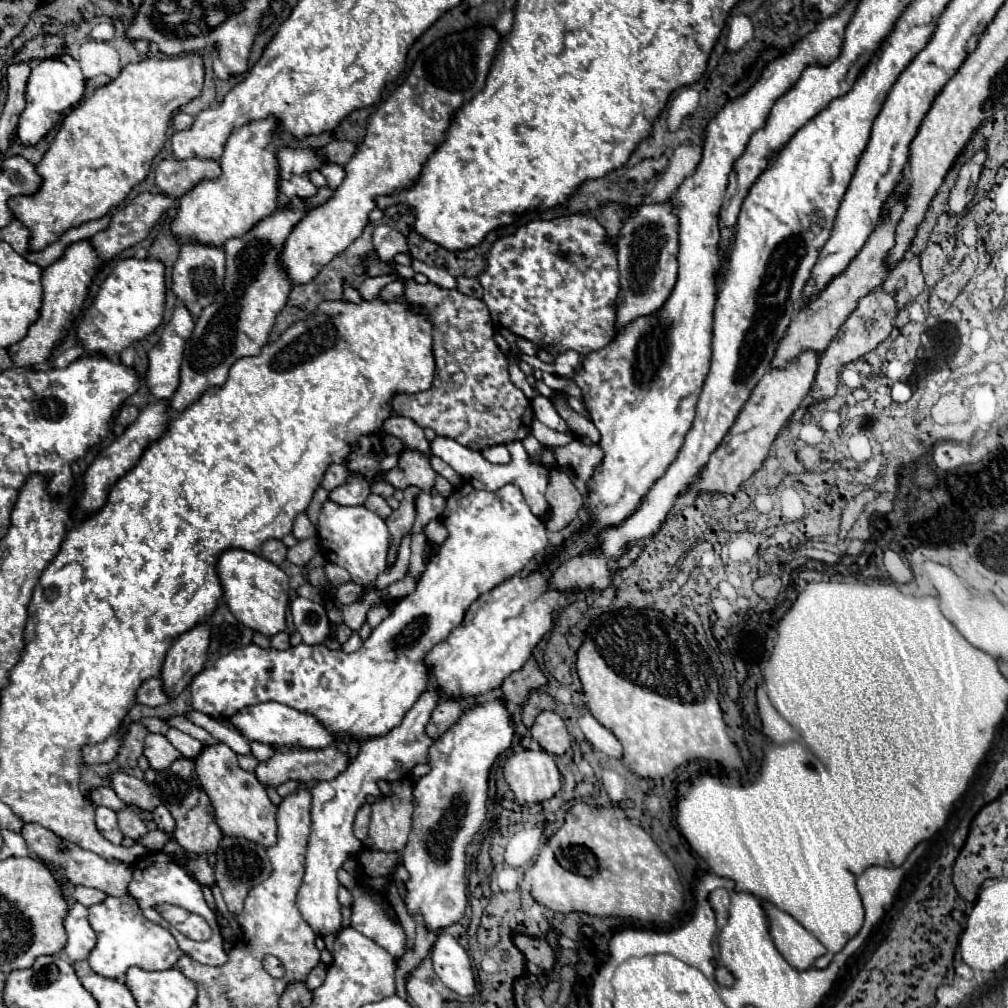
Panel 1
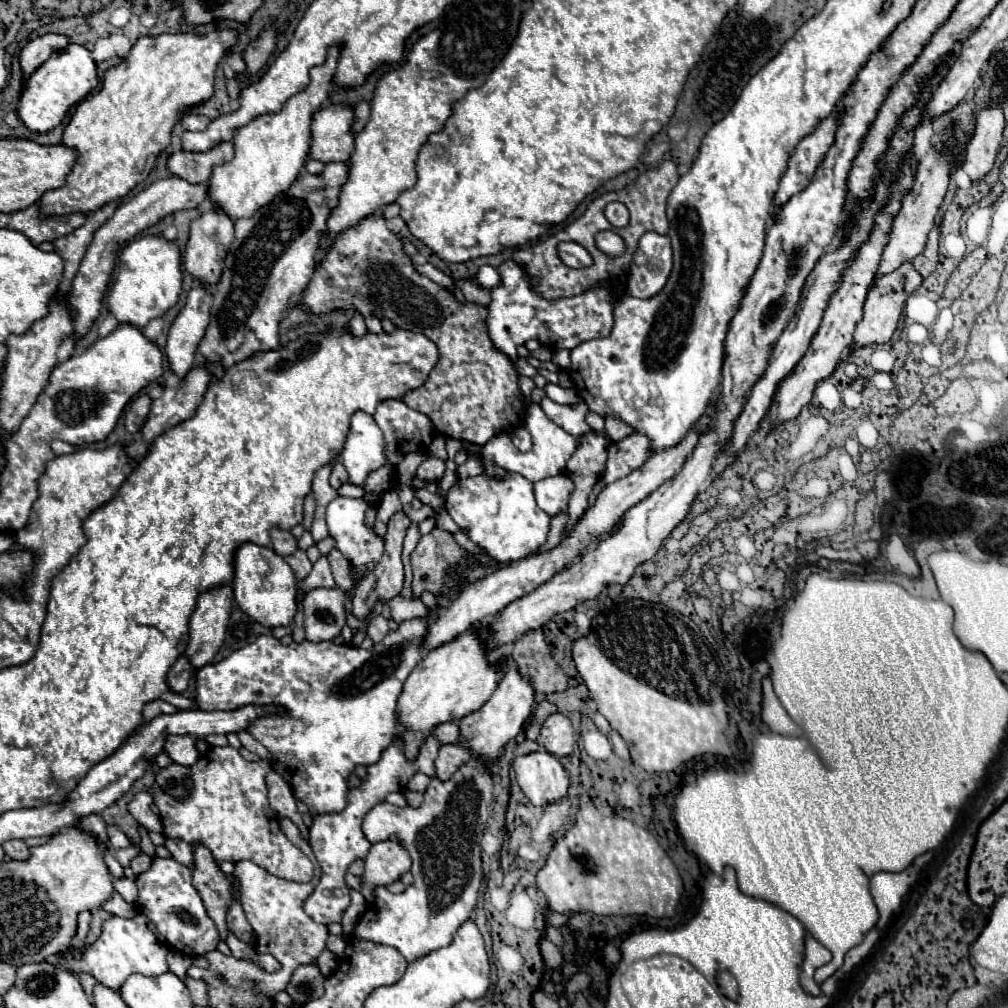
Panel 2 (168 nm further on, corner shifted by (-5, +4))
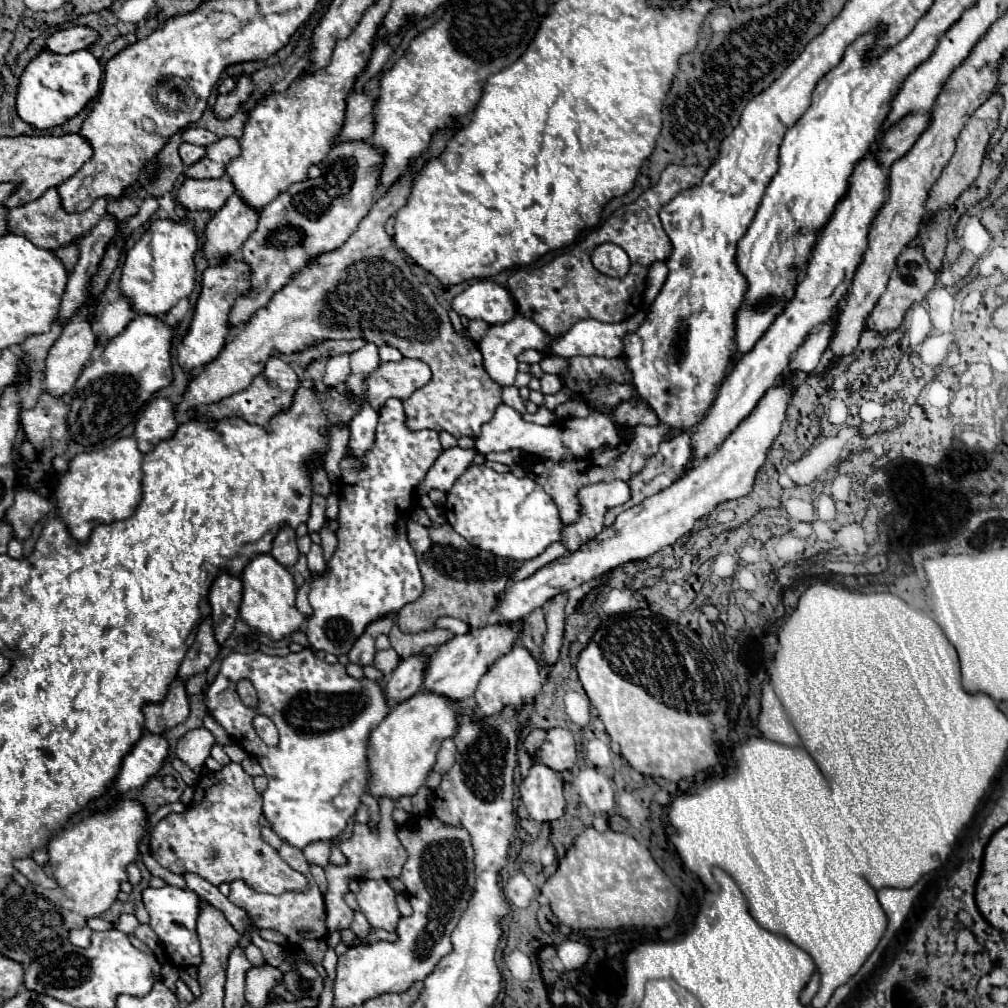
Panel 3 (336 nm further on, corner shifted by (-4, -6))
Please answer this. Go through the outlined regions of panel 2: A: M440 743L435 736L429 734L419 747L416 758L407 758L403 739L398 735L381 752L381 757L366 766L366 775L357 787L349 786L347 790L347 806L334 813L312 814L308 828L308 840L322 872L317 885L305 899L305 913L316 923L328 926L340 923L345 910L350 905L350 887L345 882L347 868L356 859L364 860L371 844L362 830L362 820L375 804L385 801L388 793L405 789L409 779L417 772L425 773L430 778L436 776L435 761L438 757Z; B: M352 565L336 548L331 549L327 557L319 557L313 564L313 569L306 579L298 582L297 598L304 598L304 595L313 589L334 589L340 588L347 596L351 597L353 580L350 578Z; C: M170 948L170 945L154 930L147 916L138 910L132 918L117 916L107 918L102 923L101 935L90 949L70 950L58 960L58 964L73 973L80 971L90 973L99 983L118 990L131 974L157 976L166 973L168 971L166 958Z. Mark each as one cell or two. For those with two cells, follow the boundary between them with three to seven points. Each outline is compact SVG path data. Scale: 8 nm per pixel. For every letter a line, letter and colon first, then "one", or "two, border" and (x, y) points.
A: one
B: two, border (327, 557), (331, 574), (337, 586)
C: one

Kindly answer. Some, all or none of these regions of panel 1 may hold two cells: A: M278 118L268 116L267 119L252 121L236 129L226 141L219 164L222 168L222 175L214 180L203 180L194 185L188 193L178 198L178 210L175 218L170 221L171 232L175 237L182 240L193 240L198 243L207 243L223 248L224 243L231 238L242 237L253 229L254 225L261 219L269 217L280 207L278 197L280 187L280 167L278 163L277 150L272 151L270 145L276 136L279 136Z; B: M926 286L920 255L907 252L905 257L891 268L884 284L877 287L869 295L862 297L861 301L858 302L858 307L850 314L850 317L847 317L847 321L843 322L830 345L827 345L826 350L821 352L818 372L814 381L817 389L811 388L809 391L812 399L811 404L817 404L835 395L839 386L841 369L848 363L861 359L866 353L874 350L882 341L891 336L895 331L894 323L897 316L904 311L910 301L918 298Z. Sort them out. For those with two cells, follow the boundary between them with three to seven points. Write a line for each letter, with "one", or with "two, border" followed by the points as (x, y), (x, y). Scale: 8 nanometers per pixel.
A: one
B: two, border (881, 285), (887, 292), (894, 294), (894, 300), (900, 312)

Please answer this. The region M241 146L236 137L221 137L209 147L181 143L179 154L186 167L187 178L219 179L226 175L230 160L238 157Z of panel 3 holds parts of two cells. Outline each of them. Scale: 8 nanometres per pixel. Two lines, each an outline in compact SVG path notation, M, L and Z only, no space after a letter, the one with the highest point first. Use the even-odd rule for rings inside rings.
M221 137L216 143L207 147L206 156L187 166L187 178L194 179L219 179L226 175L226 167L230 160L238 157L241 146L236 137Z
M181 143L179 146L179 154L182 158L182 161L185 167L190 166L199 159L202 159L203 156L206 156L207 148L201 147L199 145L194 145L192 143Z

